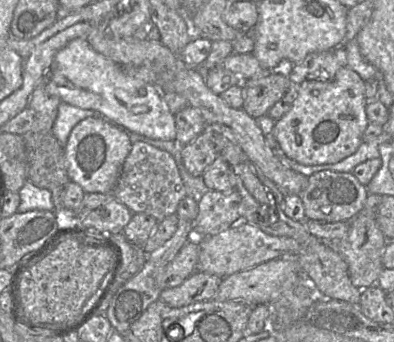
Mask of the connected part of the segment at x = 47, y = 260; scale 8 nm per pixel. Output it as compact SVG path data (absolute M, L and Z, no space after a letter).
M73 232L61 236L49 252L20 275L17 292L21 313L29 322L34 324L47 323L54 326L66 326L76 322L88 312L108 284L110 276L106 276L99 286L101 279L112 272L116 261L115 249L104 243L94 242L84 233Z

